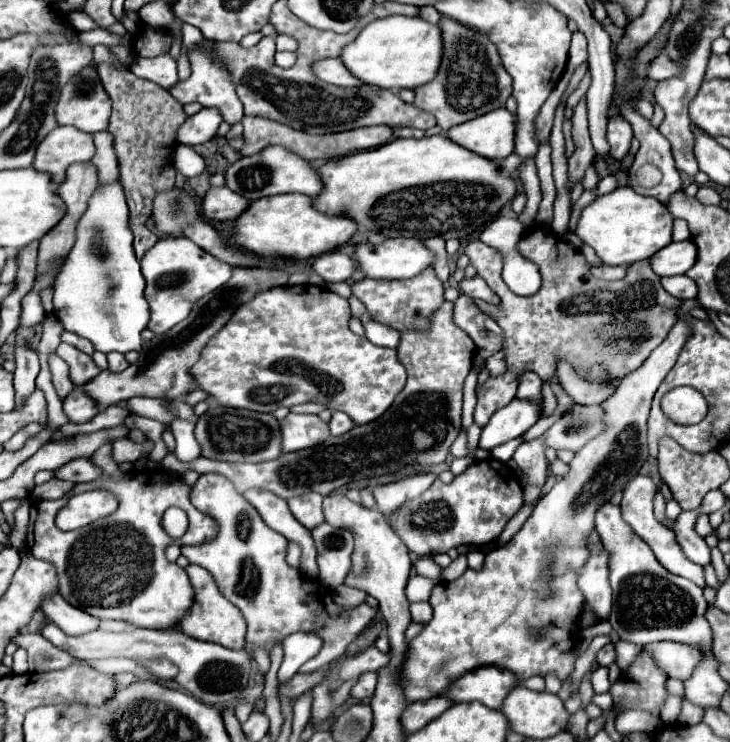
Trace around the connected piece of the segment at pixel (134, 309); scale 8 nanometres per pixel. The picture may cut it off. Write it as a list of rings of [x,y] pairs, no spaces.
[[[119,181],[99,183],[87,211],[75,229],[75,245],[55,279],[55,317],[63,327],[93,343],[101,353],[127,353],[141,349],[141,331],[149,321],[149,305],[143,297],[145,277],[133,253],[129,209]]]

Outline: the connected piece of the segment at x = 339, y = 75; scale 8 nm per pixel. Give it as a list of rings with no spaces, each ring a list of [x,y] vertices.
[[[329,57],[329,59],[319,59],[313,65],[313,73],[331,85],[339,85],[339,87],[351,87],[351,85],[363,85],[359,79],[351,79],[351,73],[347,73],[345,65],[341,59]]]

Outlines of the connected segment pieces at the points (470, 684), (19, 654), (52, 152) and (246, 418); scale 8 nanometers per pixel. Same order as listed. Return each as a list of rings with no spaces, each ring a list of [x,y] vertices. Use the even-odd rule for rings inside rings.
[[[479,667],[471,673],[465,673],[445,691],[453,703],[471,703],[479,701],[489,709],[499,709],[509,689],[519,683],[507,669],[499,667]]]
[[[18,647],[18,649],[13,654],[13,673],[23,674],[29,669],[28,665],[28,655],[25,649]]]
[[[55,127],[39,145],[33,159],[33,169],[51,175],[51,181],[59,185],[65,177],[65,169],[77,161],[91,161],[95,153],[93,135],[75,127]]]
[[[213,405],[207,413],[203,413],[197,419],[195,437],[201,445],[201,455],[207,459],[215,459],[215,461],[259,463],[259,461],[269,461],[281,455],[279,423],[269,413]]]

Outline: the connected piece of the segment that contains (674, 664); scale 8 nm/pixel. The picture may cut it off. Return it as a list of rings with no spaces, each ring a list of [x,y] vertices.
[[[659,641],[645,645],[651,649],[657,665],[673,679],[687,679],[693,675],[695,667],[703,659],[703,649],[699,645],[687,645],[687,643],[673,643],[673,641]]]

